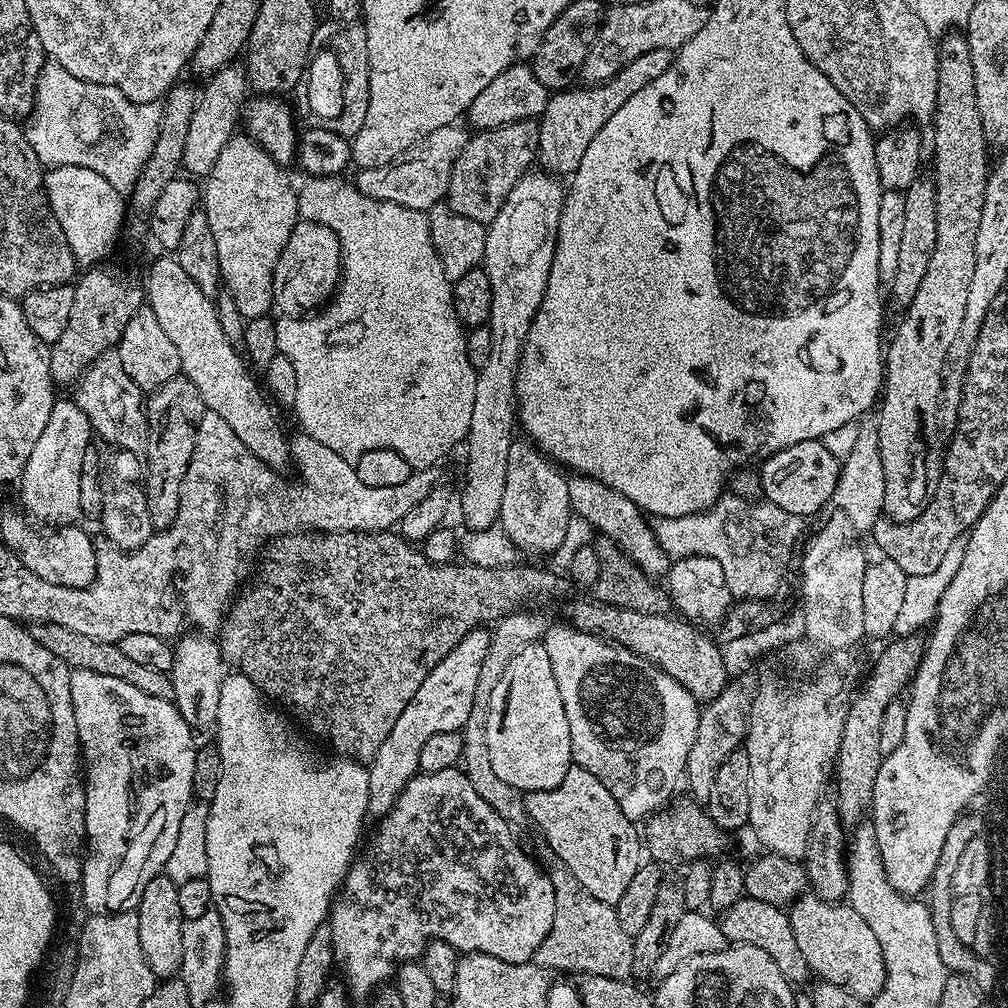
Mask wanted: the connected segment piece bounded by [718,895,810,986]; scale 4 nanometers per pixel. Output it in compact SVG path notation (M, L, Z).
M745 895L729 908L723 909L721 916L724 917L719 917L718 923L729 942L733 945L749 944L766 950L789 984L799 986L807 982L810 969L806 958L802 958L802 950L798 950L798 941L794 938L794 930L790 930L790 918L785 909L770 906L770 902L758 902L758 898Z

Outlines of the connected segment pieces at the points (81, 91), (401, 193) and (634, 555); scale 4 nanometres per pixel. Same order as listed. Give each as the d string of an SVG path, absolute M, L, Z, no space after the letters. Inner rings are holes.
M48 62L38 74L32 115L26 120L26 135L41 164L48 168L86 166L86 170L102 174L102 178L106 178L106 182L110 182L114 190L128 194L138 182L138 174L142 174L142 166L146 166L154 150L154 142L158 142L161 111L159 103L135 104L133 100L126 98L122 90L114 86L74 78L70 70Z
M455 123L438 127L416 140L390 162L382 166L359 169L354 177L356 188L375 200L394 202L395 205L406 206L407 209L426 212L447 197L453 164L470 135L469 131L465 131L461 126L463 125Z
M579 474L573 475L569 479L568 493L575 515L588 521L599 535L609 536L647 576L667 577L670 557L664 553L658 542L656 529L650 523L649 517L637 504L630 502L630 498L626 498L626 494L618 494L610 486Z

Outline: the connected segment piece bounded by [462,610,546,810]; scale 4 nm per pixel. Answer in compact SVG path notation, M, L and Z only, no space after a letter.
M517 610L511 612L509 616L501 616L495 621L491 629L492 638L490 640L490 650L486 650L486 659L482 662L482 670L478 674L478 690L474 690L474 706L470 710L470 718L465 722L462 729L464 737L464 759L462 761L462 771L470 778L470 786L478 790L478 794L486 802L486 806L497 810L504 808L523 809L524 797L517 788L509 786L507 782L502 782L498 778L494 766L490 762L490 749L486 747L486 714L488 713L488 703L490 694L494 686L502 679L502 673L506 671L506 665L510 658L518 654L525 646L537 643L546 631L546 623L536 612L526 612L527 610Z

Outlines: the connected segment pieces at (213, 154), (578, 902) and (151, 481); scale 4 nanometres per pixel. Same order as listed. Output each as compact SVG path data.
M229 66L218 70L207 77L205 84L208 85L199 89L194 114L190 114L190 126L186 129L186 142L182 146L180 159L183 171L189 177L207 177L214 162L218 162L218 154L222 154L222 146L226 146L226 142L230 142L230 138L237 131L242 105L249 95L250 85L247 71L243 67L236 67Z
M556 866L556 869L551 869L547 875L554 886L554 926L550 926L550 934L546 934L542 946L538 946L534 963L539 968L549 970L557 968L560 972L628 980L633 975L634 946L632 937L627 936L618 923L615 907L606 902L598 902L598 898L594 898L594 894L590 894L590 890L586 890L582 882L578 882L578 878L574 878L574 874L570 874L570 870L566 867Z
M184 375L170 378L170 382L162 382L147 397L148 414L148 447L143 453L144 480L142 487L146 494L146 507L150 509L150 522L153 529L168 528L174 522L174 514L178 514L178 502L182 482L186 478L186 470L190 466L190 458L194 454L196 428L206 411L202 402L202 394Z

